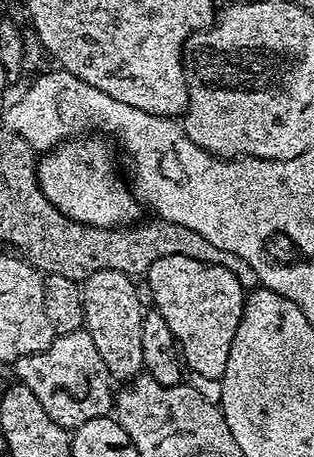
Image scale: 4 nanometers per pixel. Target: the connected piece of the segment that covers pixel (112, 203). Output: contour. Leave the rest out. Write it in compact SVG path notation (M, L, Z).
M74 138L60 142L38 161L39 185L45 198L73 222L94 228L125 228L140 219L141 200L119 177L111 148L103 140Z

